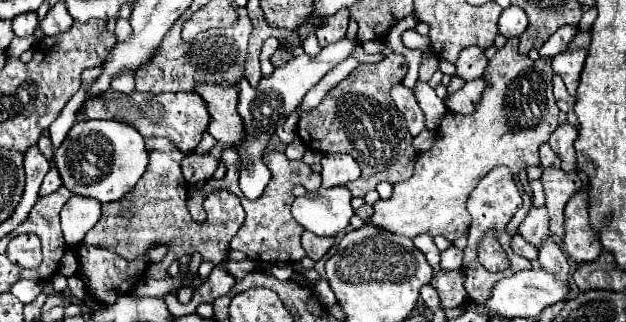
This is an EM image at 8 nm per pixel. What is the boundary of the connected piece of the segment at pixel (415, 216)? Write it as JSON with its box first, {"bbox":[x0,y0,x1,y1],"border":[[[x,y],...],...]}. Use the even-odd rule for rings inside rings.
{"bbox":[367,37,559,241],"border":[[[513,37],[489,59],[483,77],[489,81],[489,87],[475,113],[447,113],[443,117],[435,145],[431,151],[417,157],[413,177],[397,183],[389,199],[379,199],[367,223],[405,237],[429,233],[431,237],[443,235],[455,241],[471,225],[471,215],[465,209],[469,193],[493,167],[507,165],[519,181],[519,171],[529,165],[539,165],[539,145],[549,141],[553,129],[557,129],[559,115],[551,93],[551,57],[533,61],[521,55],[519,39]],[[435,189],[439,189],[439,195],[435,195]]]}

